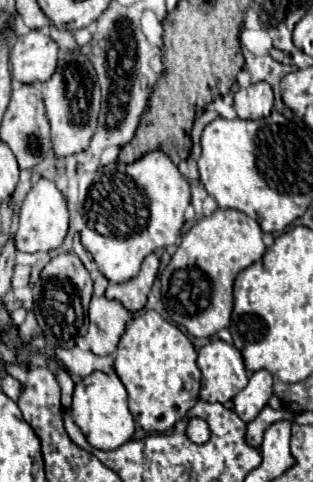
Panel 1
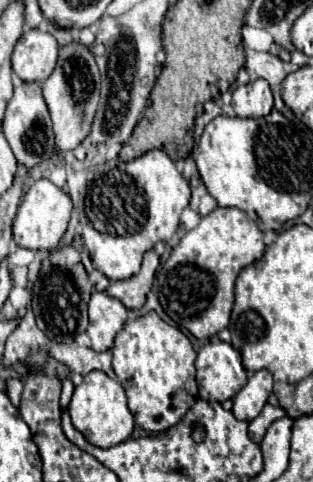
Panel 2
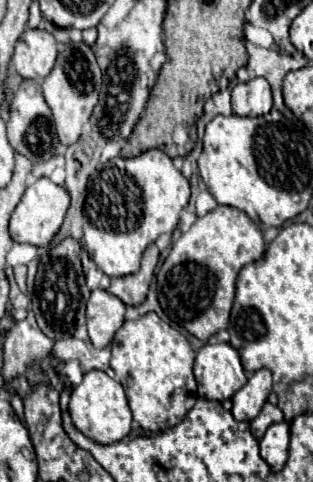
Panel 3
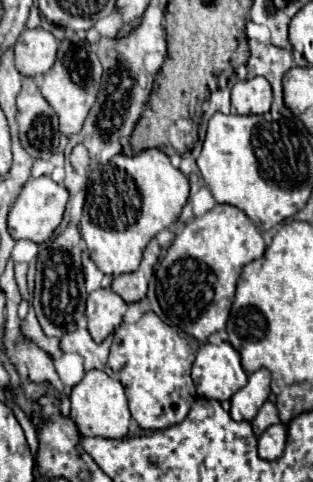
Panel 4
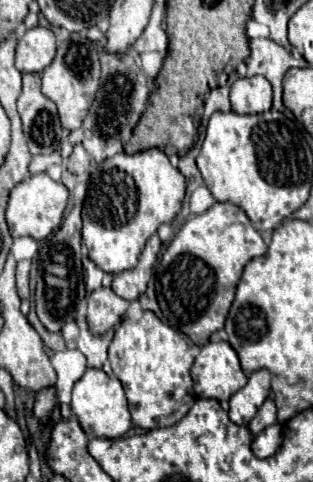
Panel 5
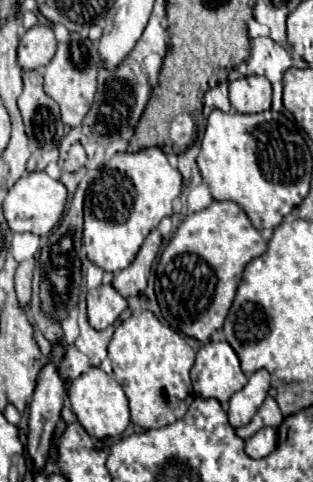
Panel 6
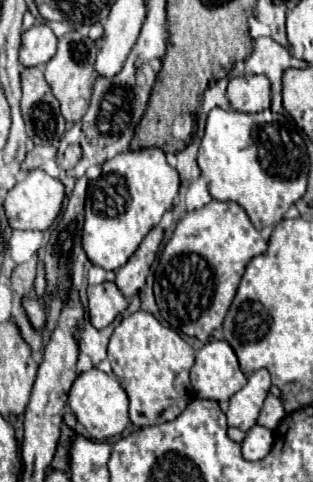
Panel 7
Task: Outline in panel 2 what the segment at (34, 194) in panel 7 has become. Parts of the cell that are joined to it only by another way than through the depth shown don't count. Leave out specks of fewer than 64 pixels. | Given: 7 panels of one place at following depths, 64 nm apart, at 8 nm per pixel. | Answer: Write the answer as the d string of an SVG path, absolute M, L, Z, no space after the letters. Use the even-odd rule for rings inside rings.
M40 178L36 180L28 192L24 194L16 218L12 222L12 234L14 234L14 242L22 248L32 248L32 250L54 250L62 238L62 234L66 232L68 220L70 220L70 212L72 212L72 202L70 196L64 194L58 186L54 186L48 178Z

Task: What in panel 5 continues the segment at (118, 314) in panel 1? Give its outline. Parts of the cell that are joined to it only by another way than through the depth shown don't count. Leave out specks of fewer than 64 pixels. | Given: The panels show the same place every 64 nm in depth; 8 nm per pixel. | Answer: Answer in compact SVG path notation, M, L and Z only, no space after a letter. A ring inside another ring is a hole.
M98 288L88 296L88 326L92 332L104 334L120 322L126 308L128 300L120 298L112 288Z

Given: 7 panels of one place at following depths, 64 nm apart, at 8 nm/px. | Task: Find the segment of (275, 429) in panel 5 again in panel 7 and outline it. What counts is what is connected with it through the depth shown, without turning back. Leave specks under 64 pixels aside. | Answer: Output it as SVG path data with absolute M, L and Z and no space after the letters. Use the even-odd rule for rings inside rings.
M256 426L248 430L240 446L242 446L244 460L262 460L272 448L272 430L264 426Z

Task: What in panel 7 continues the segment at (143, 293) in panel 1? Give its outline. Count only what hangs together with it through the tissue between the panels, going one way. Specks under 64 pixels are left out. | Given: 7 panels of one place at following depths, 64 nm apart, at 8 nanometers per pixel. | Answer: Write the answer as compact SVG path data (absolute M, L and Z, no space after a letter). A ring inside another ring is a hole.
M154 226L146 234L146 238L138 246L138 250L132 254L132 258L116 270L116 280L114 282L120 288L120 292L124 292L126 298L132 298L144 286L148 270L150 270L150 266L156 258L156 250L162 242L162 236L164 236L164 230L160 226Z

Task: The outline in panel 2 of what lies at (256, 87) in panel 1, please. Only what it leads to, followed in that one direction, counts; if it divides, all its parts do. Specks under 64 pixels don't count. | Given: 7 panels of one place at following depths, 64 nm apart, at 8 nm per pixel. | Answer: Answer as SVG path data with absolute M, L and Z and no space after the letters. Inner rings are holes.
M254 80L244 86L236 86L232 92L232 108L240 118L268 116L272 110L272 92L266 80Z

